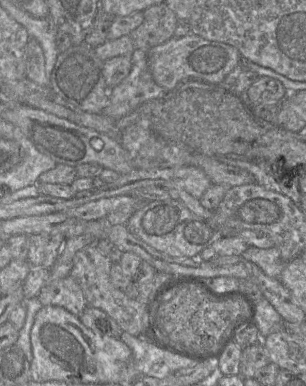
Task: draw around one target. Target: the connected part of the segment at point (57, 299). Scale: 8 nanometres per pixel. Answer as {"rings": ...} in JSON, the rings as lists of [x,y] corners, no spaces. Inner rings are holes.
{"rings":[[[71,275],[44,286],[37,298],[43,306],[63,307],[77,317],[88,305],[81,287]]]}

